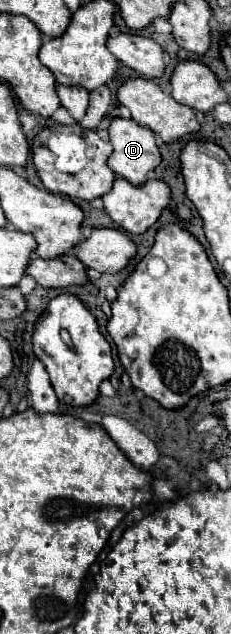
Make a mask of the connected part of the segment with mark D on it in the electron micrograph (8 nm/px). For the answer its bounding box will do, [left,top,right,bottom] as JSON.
[107,118,161,184]

